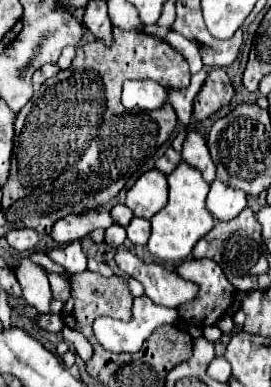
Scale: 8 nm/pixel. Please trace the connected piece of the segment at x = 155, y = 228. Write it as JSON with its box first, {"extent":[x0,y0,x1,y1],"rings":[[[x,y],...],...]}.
{"extent":[147,163,215,263],"rings":[[[179,163],[177,171],[173,171],[167,177],[167,181],[169,181],[169,201],[151,219],[151,237],[147,241],[147,249],[157,259],[179,263],[179,261],[185,261],[191,255],[195,243],[213,229],[215,219],[205,207],[205,197],[209,193],[209,185],[199,175],[199,171],[195,171],[187,163]]]}

